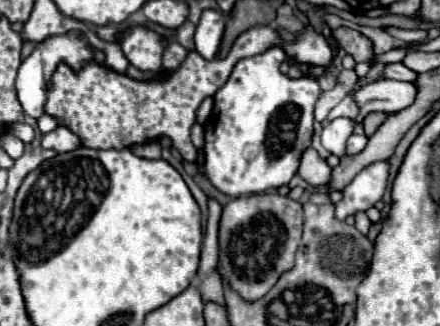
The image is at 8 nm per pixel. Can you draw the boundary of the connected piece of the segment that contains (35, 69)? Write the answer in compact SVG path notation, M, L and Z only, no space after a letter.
M68 32L64 36L48 38L46 42L38 44L34 48L34 52L20 64L20 70L18 70L18 76L16 76L16 92L18 92L18 100L24 108L24 112L28 116L40 118L44 114L42 108L44 108L44 102L46 102L46 88L48 88L52 72L56 70L56 64L62 62L62 60L66 64L70 64L74 70L80 70L86 60L92 60L92 52L88 48L88 42L78 38L78 32Z

